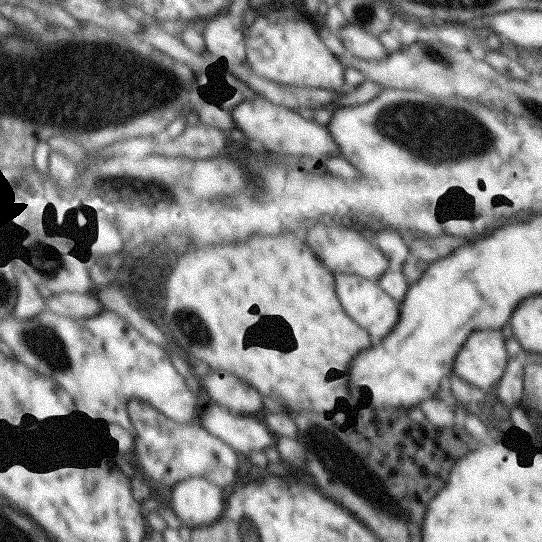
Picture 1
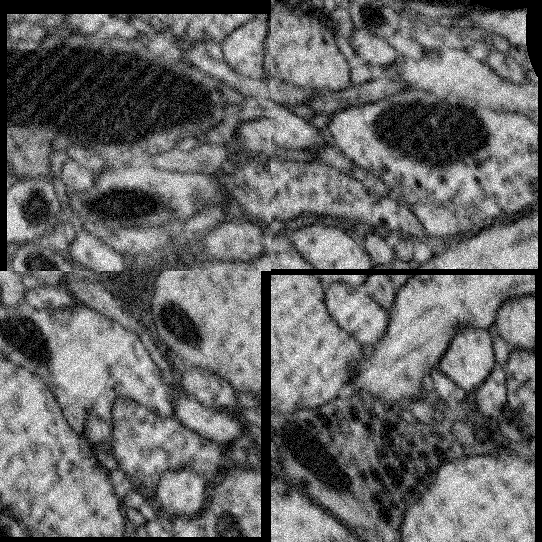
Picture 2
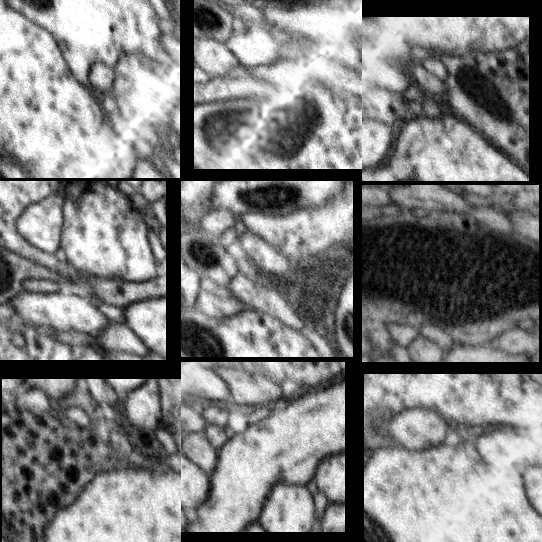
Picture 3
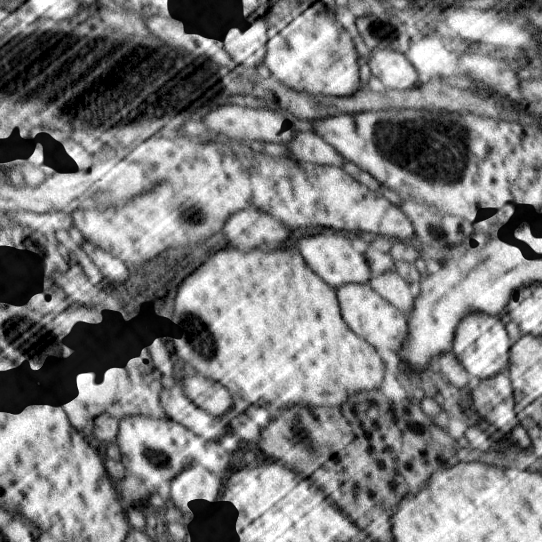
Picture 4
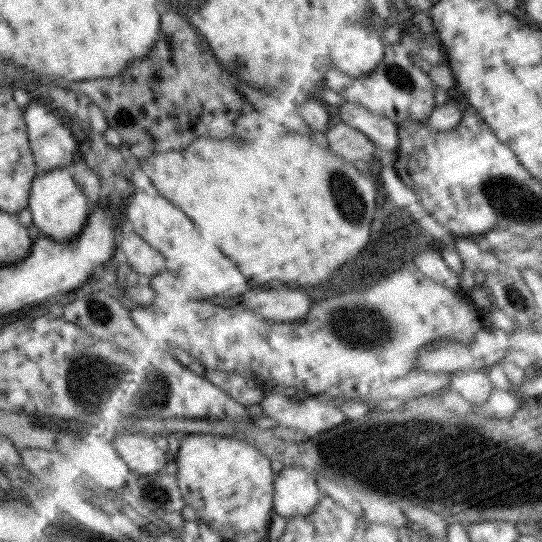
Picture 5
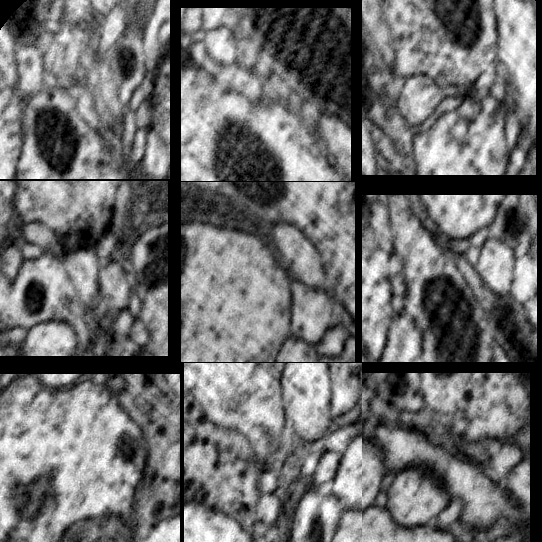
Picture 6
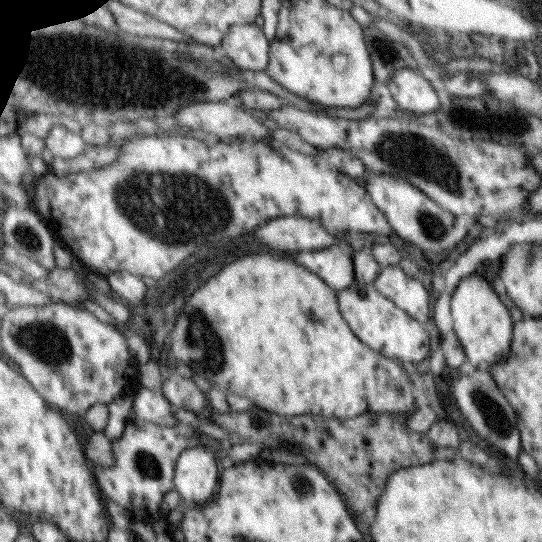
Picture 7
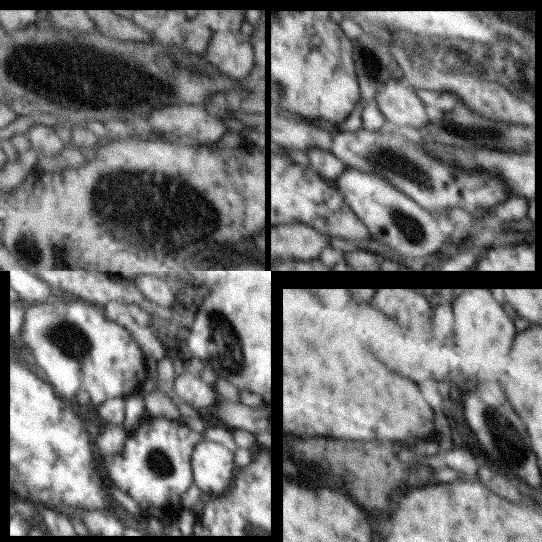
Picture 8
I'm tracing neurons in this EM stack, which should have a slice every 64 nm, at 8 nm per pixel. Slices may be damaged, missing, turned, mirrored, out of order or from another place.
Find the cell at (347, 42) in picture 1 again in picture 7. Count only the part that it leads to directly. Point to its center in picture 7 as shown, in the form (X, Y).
(411, 92)

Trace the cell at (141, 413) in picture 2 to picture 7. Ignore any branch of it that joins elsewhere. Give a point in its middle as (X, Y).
(147, 455)

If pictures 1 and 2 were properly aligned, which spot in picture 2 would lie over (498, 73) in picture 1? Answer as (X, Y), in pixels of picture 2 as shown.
(501, 71)

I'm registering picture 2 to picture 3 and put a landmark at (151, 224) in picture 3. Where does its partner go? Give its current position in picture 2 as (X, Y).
(347, 36)

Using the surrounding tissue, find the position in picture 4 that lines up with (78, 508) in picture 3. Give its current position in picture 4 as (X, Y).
(432, 498)

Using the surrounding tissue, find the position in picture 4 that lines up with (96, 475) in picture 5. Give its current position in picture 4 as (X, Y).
(443, 54)

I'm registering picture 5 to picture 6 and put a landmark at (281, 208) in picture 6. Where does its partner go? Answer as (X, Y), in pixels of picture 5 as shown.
(311, 319)

